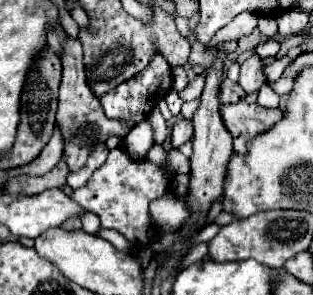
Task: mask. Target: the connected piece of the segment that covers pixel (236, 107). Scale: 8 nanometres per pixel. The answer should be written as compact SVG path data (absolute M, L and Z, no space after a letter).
M247 100L237 104L221 104L219 110L225 128L233 136L233 150L239 154L247 152L247 140L255 138L259 132L265 132L283 116L279 108L263 108L259 104L249 104Z

